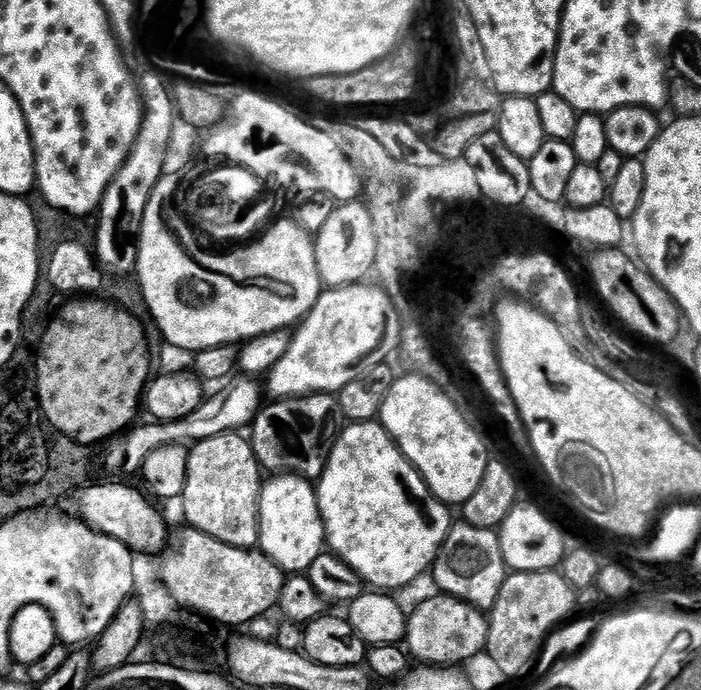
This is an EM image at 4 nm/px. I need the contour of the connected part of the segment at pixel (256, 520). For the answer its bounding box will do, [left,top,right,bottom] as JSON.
[182,432,262,549]

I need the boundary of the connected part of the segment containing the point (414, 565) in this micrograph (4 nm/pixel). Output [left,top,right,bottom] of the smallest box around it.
[315,423,454,590]

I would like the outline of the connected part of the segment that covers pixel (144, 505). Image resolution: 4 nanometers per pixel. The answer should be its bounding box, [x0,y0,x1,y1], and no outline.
[79,482,166,557]

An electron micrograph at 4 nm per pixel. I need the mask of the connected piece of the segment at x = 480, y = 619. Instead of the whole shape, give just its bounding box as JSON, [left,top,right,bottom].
[406,594,488,666]

